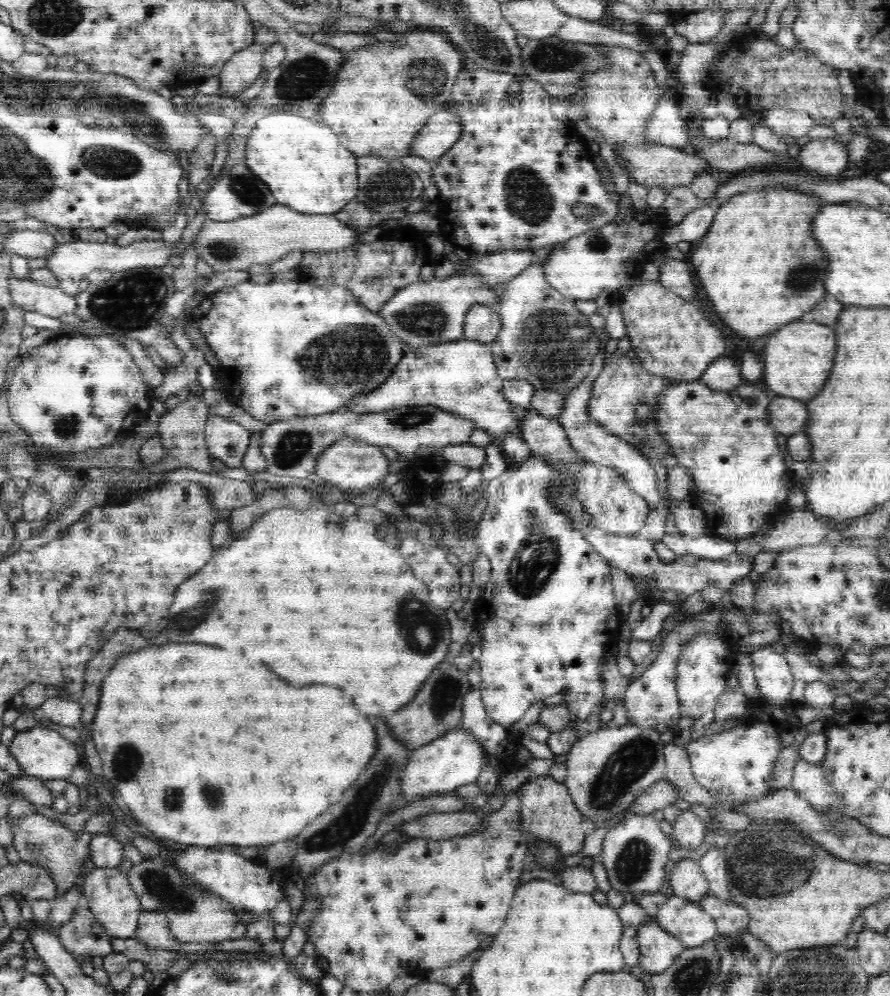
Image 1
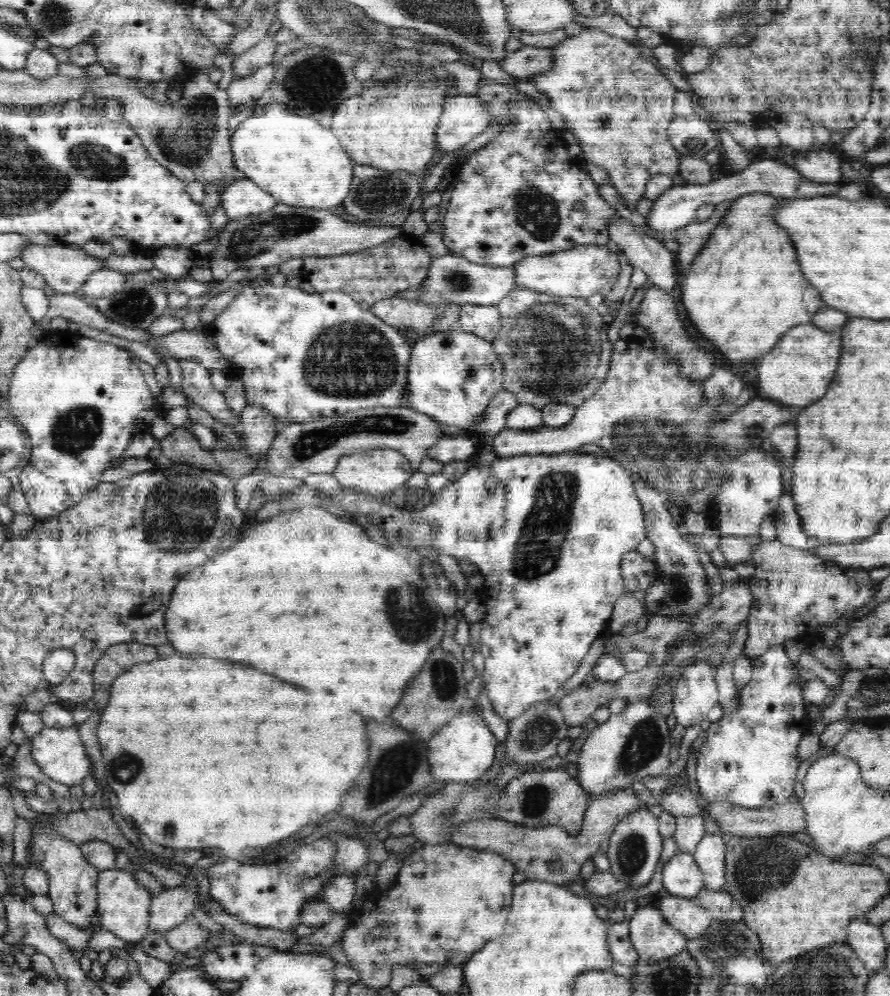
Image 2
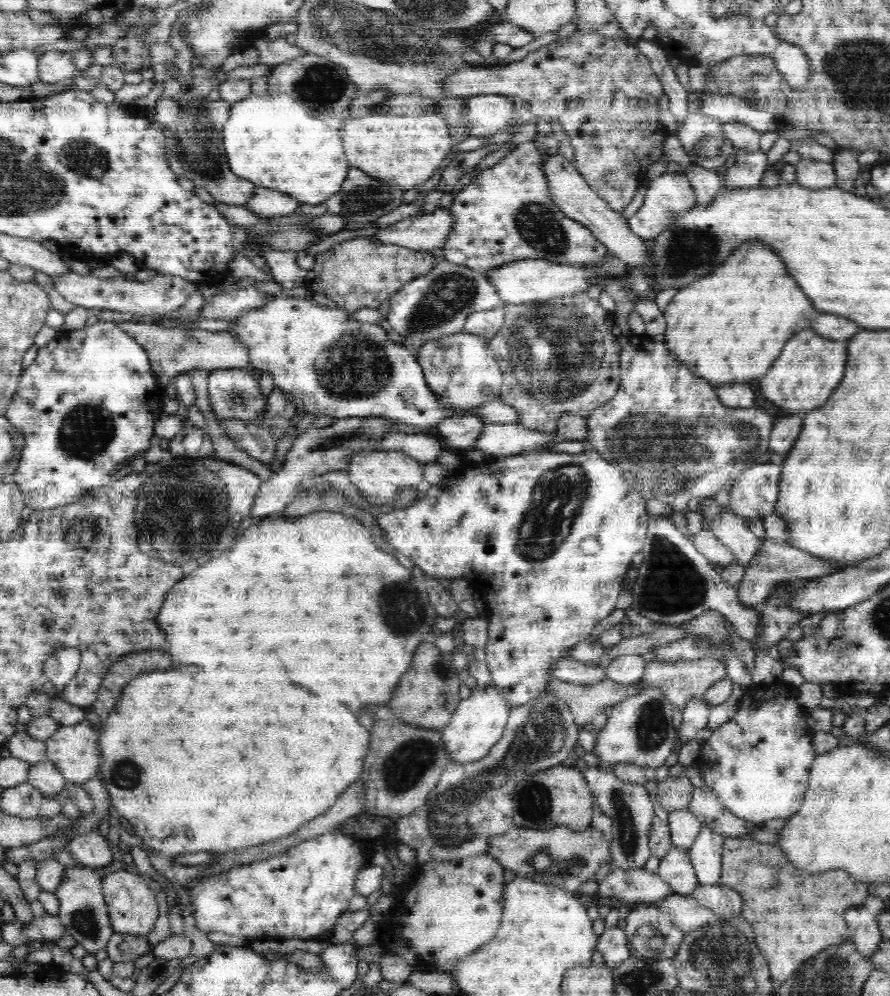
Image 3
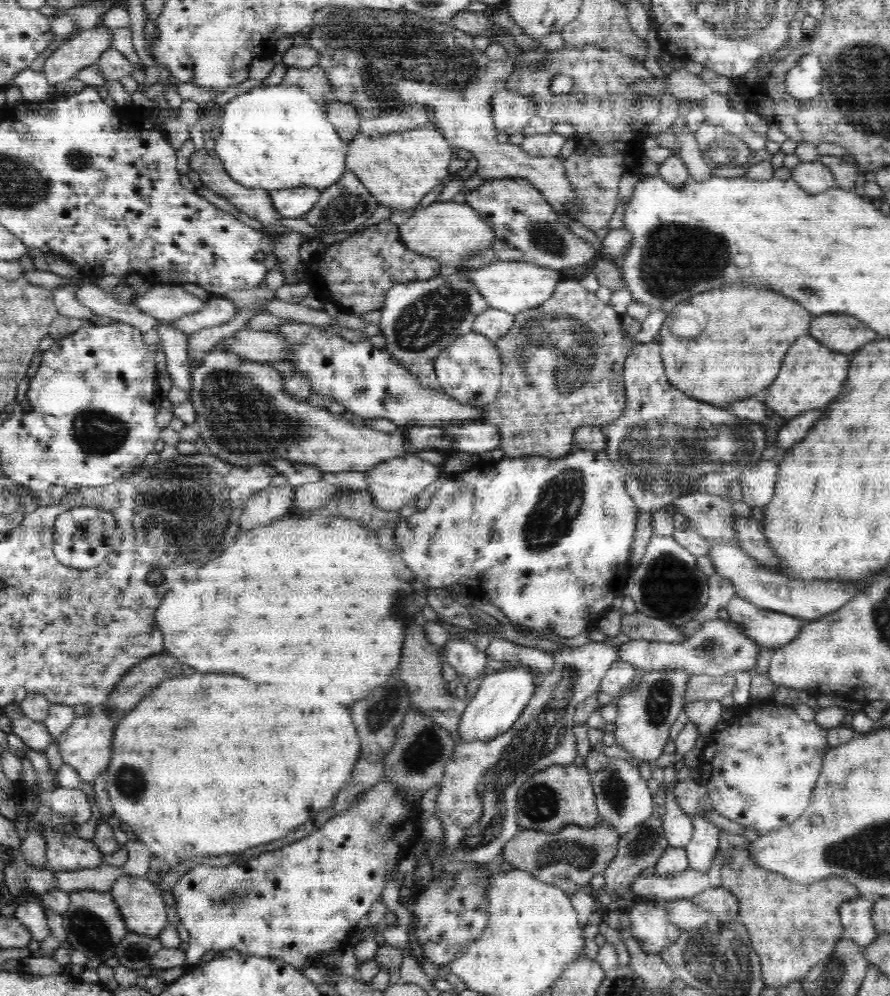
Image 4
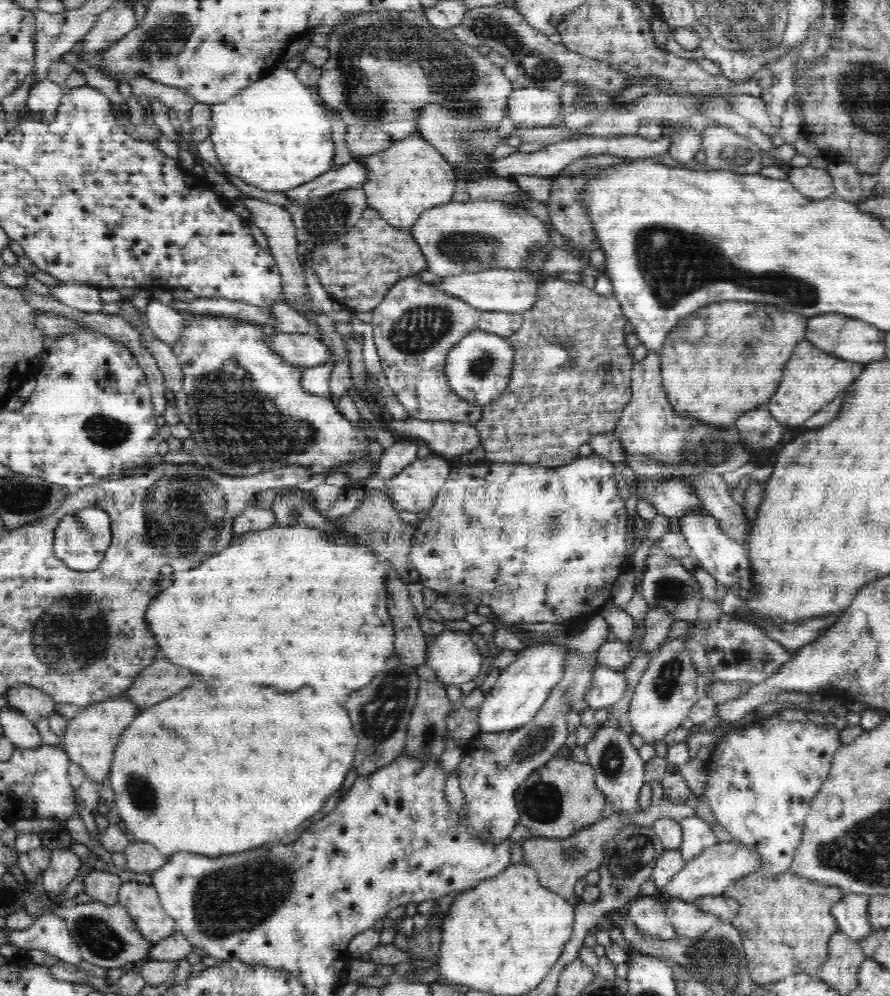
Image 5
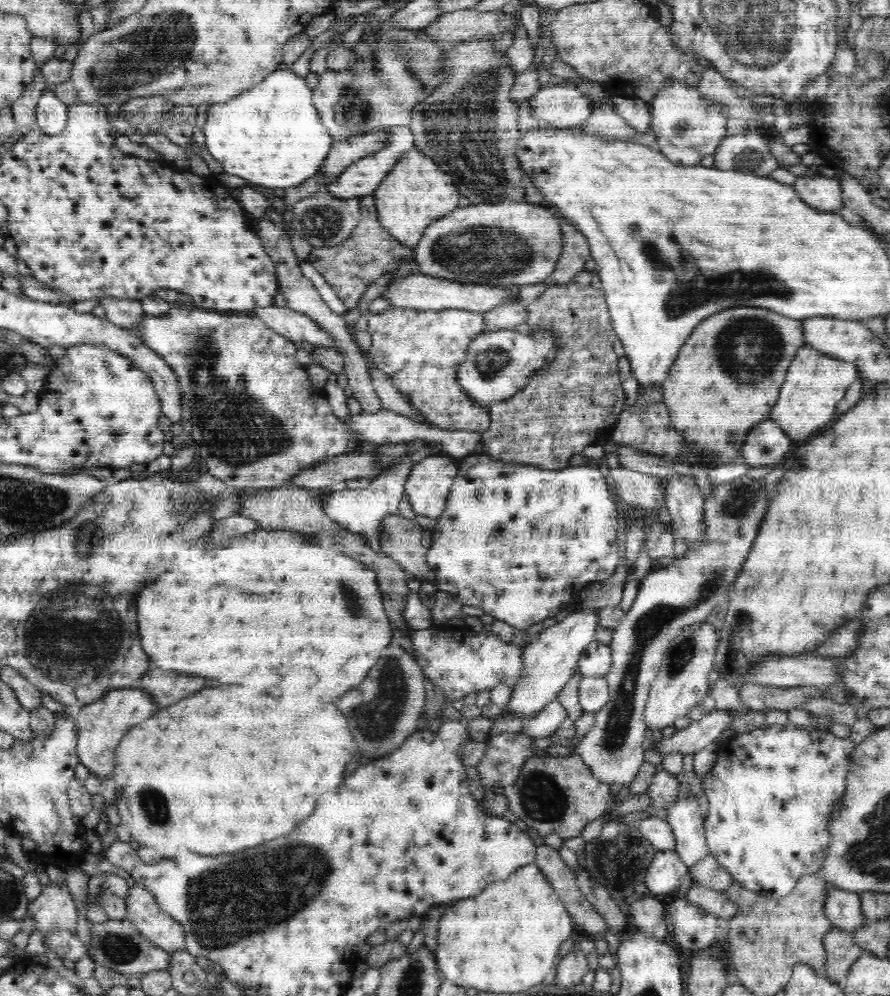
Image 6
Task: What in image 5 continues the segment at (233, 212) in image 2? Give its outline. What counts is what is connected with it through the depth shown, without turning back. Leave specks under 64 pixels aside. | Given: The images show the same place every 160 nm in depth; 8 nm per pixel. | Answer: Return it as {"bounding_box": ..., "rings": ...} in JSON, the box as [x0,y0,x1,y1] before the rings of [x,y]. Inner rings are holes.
{"bounding_box":[284,159,368,201],"rings":[[[355,159],[354,162],[343,164],[310,182],[284,191],[284,195],[288,199],[292,199],[292,201],[311,201],[330,193],[336,193],[336,190],[360,188],[364,186],[366,178],[368,178],[366,165],[362,161]]]}

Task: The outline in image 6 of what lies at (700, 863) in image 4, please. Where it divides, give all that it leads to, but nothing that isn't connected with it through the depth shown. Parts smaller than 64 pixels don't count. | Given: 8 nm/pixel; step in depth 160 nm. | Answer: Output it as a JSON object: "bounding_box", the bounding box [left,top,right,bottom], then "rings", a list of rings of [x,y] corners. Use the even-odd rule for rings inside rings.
{"bounding_box":[666,791,708,867],"rings":[[[682,791],[676,804],[667,809],[666,818],[676,839],[676,854],[686,866],[692,867],[708,856],[703,818],[694,794]]]}

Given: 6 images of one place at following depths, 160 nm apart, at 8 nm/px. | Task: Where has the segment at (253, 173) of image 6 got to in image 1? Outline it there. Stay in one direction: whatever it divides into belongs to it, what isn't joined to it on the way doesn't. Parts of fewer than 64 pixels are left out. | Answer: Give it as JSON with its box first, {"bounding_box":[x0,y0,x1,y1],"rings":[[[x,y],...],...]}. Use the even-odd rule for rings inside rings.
{"bounding_box":[244,112,358,215],"rings":[[[272,112],[272,114],[268,114],[266,118],[262,118],[258,124],[256,124],[256,128],[250,131],[248,140],[246,140],[244,163],[248,165],[248,168],[260,178],[260,180],[265,182],[278,204],[290,207],[304,214],[333,215],[335,212],[338,212],[338,210],[343,209],[344,206],[356,196],[356,191],[358,190],[357,160],[358,158],[356,158],[352,152],[348,152],[348,150],[344,148],[344,145],[340,146],[340,144],[338,144],[338,137],[336,134],[318,118],[308,119],[299,115],[294,115],[293,113]]]}

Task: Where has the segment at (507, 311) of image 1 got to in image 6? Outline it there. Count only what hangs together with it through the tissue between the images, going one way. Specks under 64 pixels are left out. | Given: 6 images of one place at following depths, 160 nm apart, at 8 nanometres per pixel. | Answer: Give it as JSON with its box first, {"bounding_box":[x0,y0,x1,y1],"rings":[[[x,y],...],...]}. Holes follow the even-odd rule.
{"bounding_box":[482,282,626,470],"rings":[[[576,282],[562,285],[552,283],[527,306],[526,324],[532,331],[550,331],[556,337],[556,362],[540,368],[530,376],[530,382],[508,400],[489,405],[490,426],[482,434],[484,455],[504,463],[534,466],[543,470],[561,470],[569,467],[574,455],[582,454],[590,444],[605,445],[612,430],[626,408],[622,380],[618,374],[618,340],[613,327],[603,289]]]}

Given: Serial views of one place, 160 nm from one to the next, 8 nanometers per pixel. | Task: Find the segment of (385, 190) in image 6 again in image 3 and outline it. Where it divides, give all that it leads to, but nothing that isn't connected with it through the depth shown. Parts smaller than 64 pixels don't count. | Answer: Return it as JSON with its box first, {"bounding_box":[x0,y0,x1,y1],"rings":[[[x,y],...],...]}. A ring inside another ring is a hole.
{"bounding_box":[339,105,453,191],"rings":[[[376,105],[372,114],[366,117],[355,120],[346,118],[339,135],[351,167],[404,191],[430,180],[434,172],[445,165],[453,146],[446,119],[435,106],[427,107],[422,115],[396,117],[384,113],[384,109]]]}

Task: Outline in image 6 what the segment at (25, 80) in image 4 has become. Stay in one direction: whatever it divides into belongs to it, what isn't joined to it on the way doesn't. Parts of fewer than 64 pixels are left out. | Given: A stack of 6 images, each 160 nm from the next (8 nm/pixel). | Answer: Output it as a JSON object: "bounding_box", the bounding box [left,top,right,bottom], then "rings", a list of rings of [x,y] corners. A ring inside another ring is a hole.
{"bounding_box":[36,92,69,136],"rings":[[[43,92],[40,95],[36,110],[37,130],[56,136],[60,134],[68,123],[69,106],[60,102],[53,92]]]}

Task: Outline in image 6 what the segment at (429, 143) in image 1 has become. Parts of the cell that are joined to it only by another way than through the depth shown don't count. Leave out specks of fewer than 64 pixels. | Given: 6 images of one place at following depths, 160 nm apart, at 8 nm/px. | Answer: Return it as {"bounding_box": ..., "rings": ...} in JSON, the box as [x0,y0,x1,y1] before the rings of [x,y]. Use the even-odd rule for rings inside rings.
{"bounding_box":[529,82,595,129],"rings":[[[552,82],[547,87],[540,87],[529,101],[533,118],[557,129],[583,126],[595,108],[590,97],[570,83]]]}

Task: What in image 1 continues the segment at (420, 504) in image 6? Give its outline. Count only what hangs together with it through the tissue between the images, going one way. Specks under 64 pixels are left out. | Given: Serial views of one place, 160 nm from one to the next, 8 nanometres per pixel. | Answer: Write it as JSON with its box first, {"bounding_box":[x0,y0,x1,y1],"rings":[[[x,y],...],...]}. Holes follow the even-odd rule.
{"bounding_box":[316,438,390,493],"rings":[[[340,438],[328,446],[316,462],[316,475],[322,482],[335,485],[340,490],[368,493],[382,483],[390,473],[390,463],[378,445],[369,445],[357,438]]]}

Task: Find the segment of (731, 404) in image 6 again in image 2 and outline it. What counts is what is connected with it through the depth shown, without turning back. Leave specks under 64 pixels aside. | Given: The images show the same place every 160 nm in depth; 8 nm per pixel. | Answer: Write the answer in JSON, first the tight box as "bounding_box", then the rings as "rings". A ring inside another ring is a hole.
{"bounding_box":[680,192,824,364],"rings":[[[753,192],[739,196],[712,230],[692,267],[680,280],[680,302],[688,320],[700,336],[706,338],[714,350],[732,364],[746,364],[768,354],[792,326],[810,322],[812,316],[824,306],[818,290],[810,286],[800,272],[790,234],[773,221],[773,212],[779,204],[780,199],[768,193]]]}

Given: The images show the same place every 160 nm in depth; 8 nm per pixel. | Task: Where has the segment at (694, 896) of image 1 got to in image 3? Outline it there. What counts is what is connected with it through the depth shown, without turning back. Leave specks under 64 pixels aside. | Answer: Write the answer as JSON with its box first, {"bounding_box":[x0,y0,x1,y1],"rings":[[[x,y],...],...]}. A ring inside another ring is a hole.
{"bounding_box":[657,847,699,895],"rings":[[[672,847],[662,858],[657,869],[660,878],[678,895],[690,895],[699,884],[687,849]]]}

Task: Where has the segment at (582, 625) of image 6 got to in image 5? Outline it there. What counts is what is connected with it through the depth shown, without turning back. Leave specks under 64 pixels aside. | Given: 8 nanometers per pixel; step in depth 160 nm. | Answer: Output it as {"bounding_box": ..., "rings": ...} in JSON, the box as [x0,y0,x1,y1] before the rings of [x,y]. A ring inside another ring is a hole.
{"bounding_box":[478,643,566,733],"rings":[[[554,643],[530,645],[518,651],[516,660],[504,668],[498,679],[478,708],[480,733],[511,731],[528,724],[536,712],[544,706],[548,696],[562,678],[566,670],[566,647]]]}

